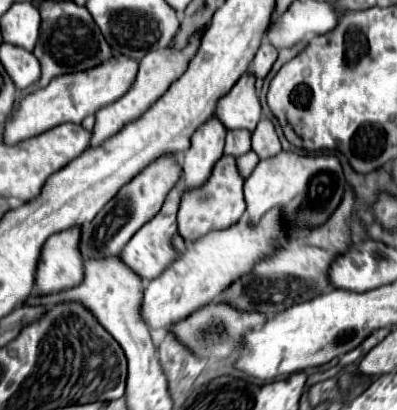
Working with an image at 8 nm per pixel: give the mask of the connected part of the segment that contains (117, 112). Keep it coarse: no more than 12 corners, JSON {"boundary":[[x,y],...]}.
{"boundary":[[198,49],[152,51],[132,89],[96,113],[94,143],[120,131],[166,91]]}

